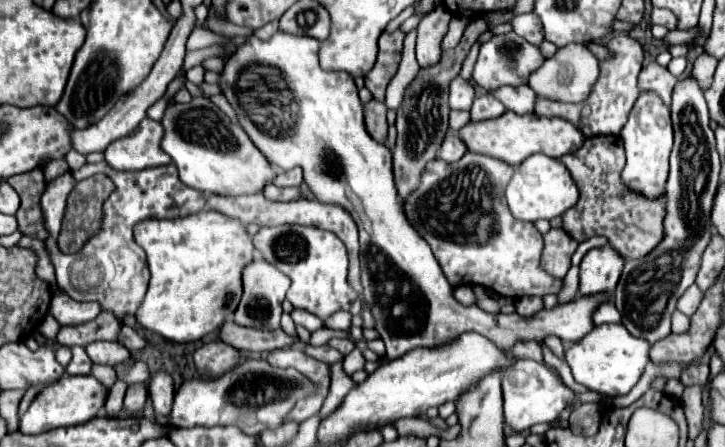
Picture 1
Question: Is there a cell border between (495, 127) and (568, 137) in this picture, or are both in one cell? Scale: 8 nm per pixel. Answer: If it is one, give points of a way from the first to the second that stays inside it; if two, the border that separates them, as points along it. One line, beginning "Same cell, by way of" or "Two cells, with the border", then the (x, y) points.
Same cell, by way of (560, 136)

